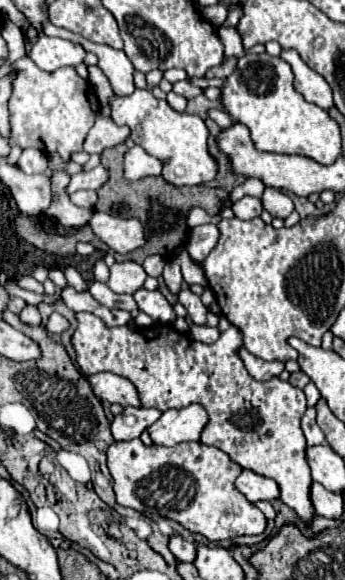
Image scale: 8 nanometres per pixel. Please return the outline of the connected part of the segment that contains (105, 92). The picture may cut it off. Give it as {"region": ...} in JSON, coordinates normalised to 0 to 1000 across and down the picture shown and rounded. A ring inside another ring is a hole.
{"region":[[[255,116],[261,122],[261,147],[272,150],[272,160],[284,164],[290,174],[313,174],[313,167],[325,164],[325,150],[313,143],[313,136],[301,133],[301,126],[284,116]]]}

